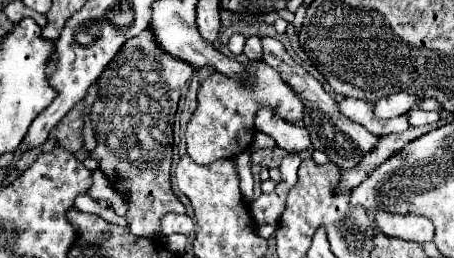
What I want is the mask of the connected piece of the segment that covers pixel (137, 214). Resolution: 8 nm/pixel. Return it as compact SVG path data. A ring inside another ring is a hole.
M145 29L123 45L97 81L99 95L91 107L97 147L91 157L99 161L111 185L129 197L129 231L137 237L161 239L161 217L167 213L185 213L183 203L171 189L169 171L177 101L191 75L193 67L163 53L151 29Z

